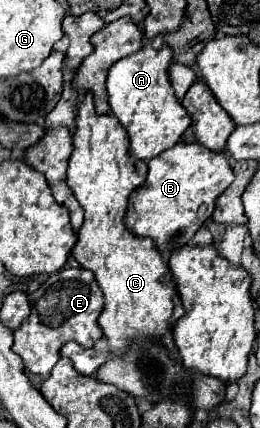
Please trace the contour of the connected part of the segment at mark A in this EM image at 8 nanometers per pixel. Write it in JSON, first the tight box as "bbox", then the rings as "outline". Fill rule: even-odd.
{"bbox":[106,45,192,161],"outline":[[[146,45],[134,55],[128,55],[114,63],[114,67],[108,73],[106,87],[110,95],[108,99],[110,109],[118,117],[122,127],[128,131],[130,137],[128,153],[142,161],[150,161],[162,151],[174,147],[180,141],[182,133],[192,123],[190,115],[176,99],[174,89],[168,81],[170,63],[172,63],[170,47],[162,47],[160,51],[156,51],[150,45]]]}

